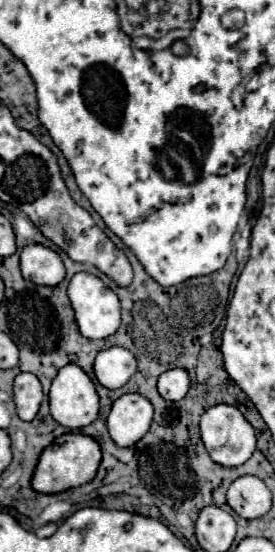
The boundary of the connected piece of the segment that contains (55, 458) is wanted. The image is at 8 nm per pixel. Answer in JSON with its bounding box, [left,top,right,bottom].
[31,434,101,494]

